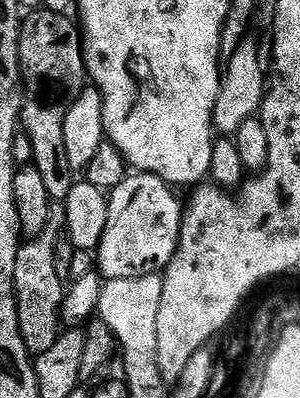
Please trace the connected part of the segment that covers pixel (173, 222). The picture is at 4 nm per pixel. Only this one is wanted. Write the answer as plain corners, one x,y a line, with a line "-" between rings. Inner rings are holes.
136,172
128,174
113,191
108,192
107,223
95,250
95,265
104,280
125,280
158,274
170,263
177,251
183,214
182,202
178,201
173,191
174,188
159,176

